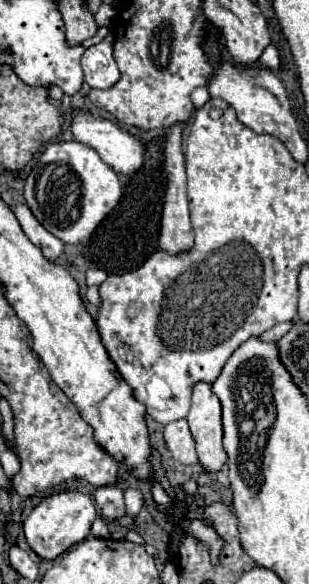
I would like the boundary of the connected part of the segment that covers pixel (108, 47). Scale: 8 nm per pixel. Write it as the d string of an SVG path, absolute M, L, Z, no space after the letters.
M107 35L101 43L85 49L81 57L85 83L93 89L109 89L113 87L121 75L117 63L113 59L113 35Z

